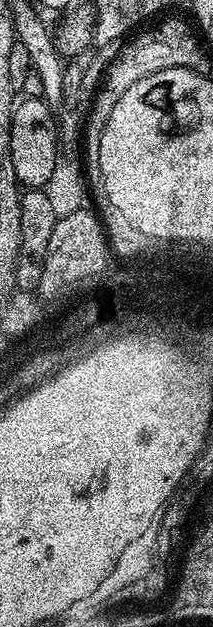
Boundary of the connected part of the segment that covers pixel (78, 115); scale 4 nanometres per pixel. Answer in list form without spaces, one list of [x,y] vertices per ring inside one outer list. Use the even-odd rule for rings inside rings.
[[[96,50],[83,64],[72,60],[65,65],[63,98],[57,115],[57,156],[54,171],[44,187],[50,206],[58,218],[66,214],[74,214],[74,210],[79,208],[88,208],[90,204],[88,202],[88,184],[80,158],[80,152],[82,156],[82,133],[86,122],[85,113],[89,111],[90,106],[85,104],[82,96],[84,96],[84,76],[86,76],[88,68],[98,66],[98,60],[108,60],[107,55]]]

